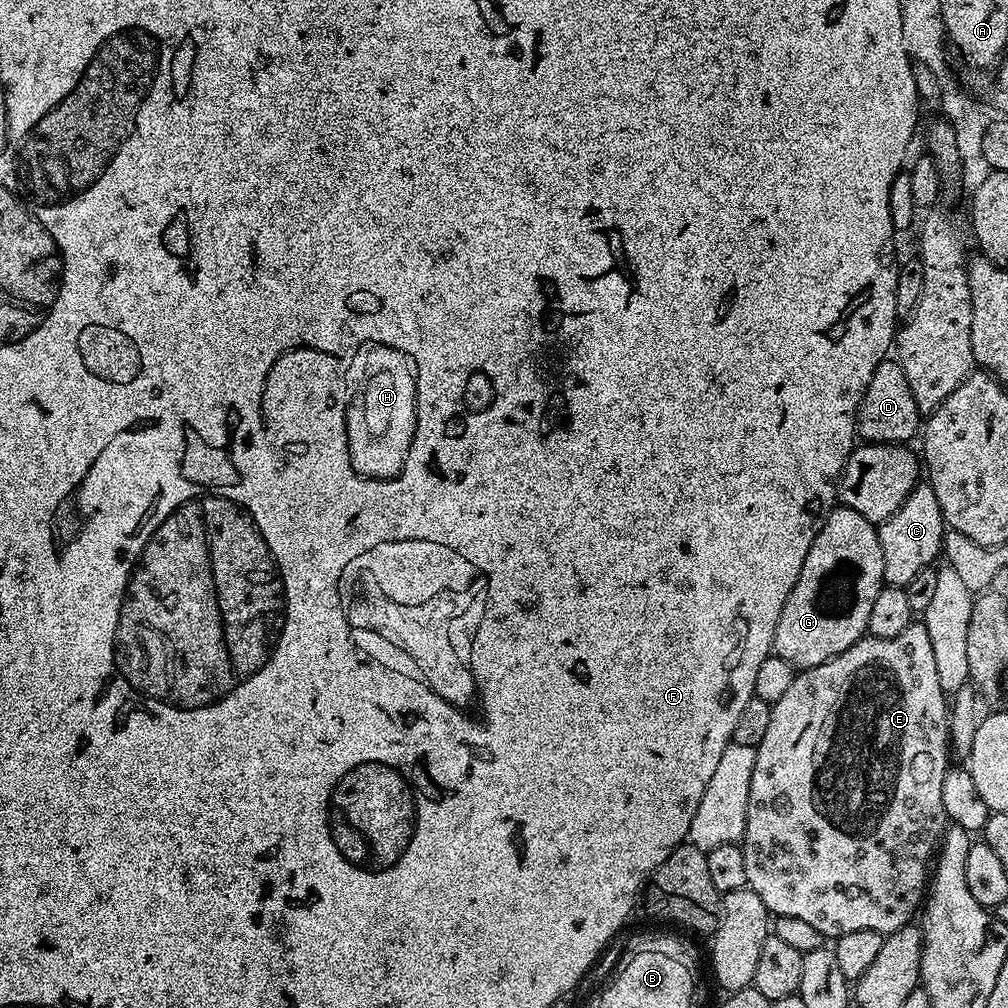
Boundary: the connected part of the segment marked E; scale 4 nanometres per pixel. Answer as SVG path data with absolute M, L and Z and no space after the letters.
M913 622L906 630L902 630L902 634L898 634L898 638L874 638L865 634L861 640L854 642L854 646L850 646L850 650L842 650L842 654L838 654L813 668L797 671L794 682L790 682L790 690L786 690L786 694L782 694L782 698L778 698L778 702L774 702L771 706L770 727L767 728L765 736L762 737L762 742L756 747L754 774L750 774L750 798L746 806L746 830L742 841L744 857L746 858L747 887L751 888L754 894L758 894L758 898L762 898L762 902L773 917L785 916L786 918L804 920L808 925L814 926L814 930L818 930L825 938L854 934L854 930L874 930L875 932L891 934L897 932L902 926L913 923L914 917L912 915L915 912L917 915L921 911L922 901L926 896L926 885L930 880L930 865L937 855L941 839L946 831L946 817L942 806L942 782L950 767L950 761L948 761L948 756L950 757L950 741L948 739L950 704L946 699L946 693L940 688L938 682L938 666L934 666L934 646L930 646L930 634L926 634L926 626L922 622Z

